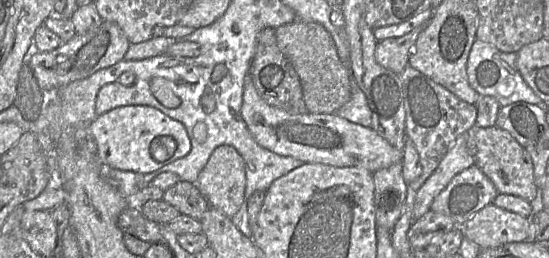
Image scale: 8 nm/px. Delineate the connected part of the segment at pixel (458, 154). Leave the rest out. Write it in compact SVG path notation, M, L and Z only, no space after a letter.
M467 133L459 135L438 167L418 189L413 205L413 220L419 219L431 209L435 197L445 189L452 178L475 164L467 149Z

